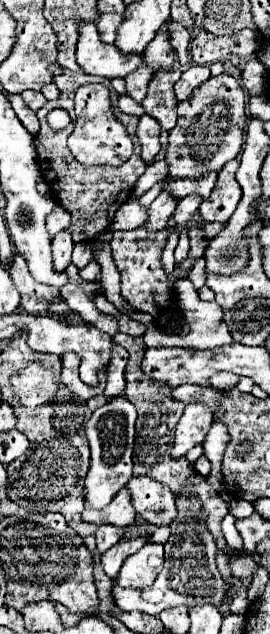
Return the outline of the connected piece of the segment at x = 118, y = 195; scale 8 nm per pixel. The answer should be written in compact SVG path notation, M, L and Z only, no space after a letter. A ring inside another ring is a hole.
M53 107L41 108L36 113L40 130L35 137L35 147L37 147L37 157L39 157L39 169L43 179L49 183L53 197L59 201L59 205L71 215L71 227L67 229L73 237L73 243L83 243L83 241L93 241L95 235L107 231L107 227L113 223L115 211L129 201L131 191L135 181L143 175L145 163L139 159L139 143L137 143L137 165L121 165L121 167L85 167L77 159L73 159L71 151L67 149L67 137L72 133L74 124L53 131L47 125L47 113Z

